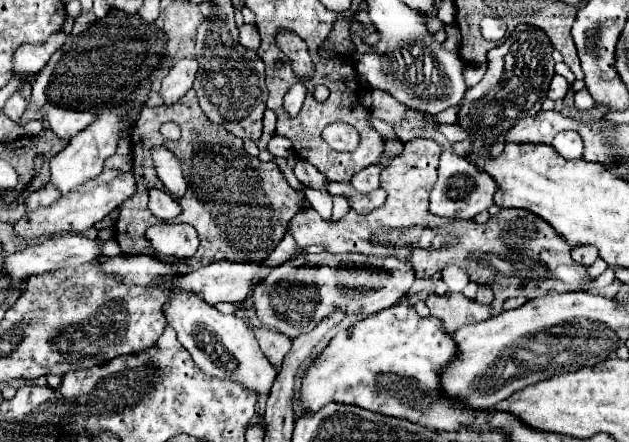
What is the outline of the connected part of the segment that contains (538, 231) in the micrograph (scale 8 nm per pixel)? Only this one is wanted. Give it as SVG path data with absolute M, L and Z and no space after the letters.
M415 137L411 141L405 143L405 151L391 161L391 165L387 169L381 171L381 187L387 191L387 201L383 207L371 211L369 215L357 215L353 209L339 221L339 223L329 223L325 219L319 217L317 211L307 209L307 211L299 211L287 225L287 231L293 235L295 243L299 247L309 247L309 245L321 245L331 253L363 253L363 255L377 255L377 257L397 257L397 259L409 259L415 267L415 271L419 275L433 275L435 271L441 271L447 263L455 263L459 261L459 265L463 263L463 267L469 267L467 271L473 271L473 261L481 259L487 261L491 259L491 263L495 261L493 253L461 253L459 251L451 251L451 249L485 249L485 251L515 251L521 249L517 245L531 245L527 241L565 241L563 237L559 237L551 225L547 225L545 221L541 221L541 217L525 211L525 209L501 209L495 217L491 217L487 223L479 225L475 221L451 221L451 219L443 219L443 217L433 217L427 207L429 207L429 191L433 189L435 181L437 181L437 167L439 167L439 155L441 155L441 147L433 141L433 139L425 139L425 137Z

